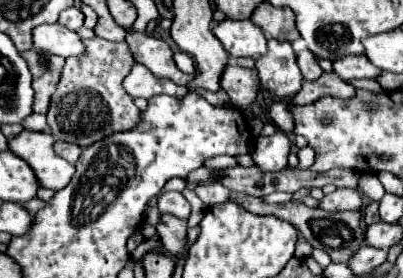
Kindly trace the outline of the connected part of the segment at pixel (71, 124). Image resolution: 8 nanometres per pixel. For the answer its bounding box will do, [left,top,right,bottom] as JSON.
[47,37,141,149]

